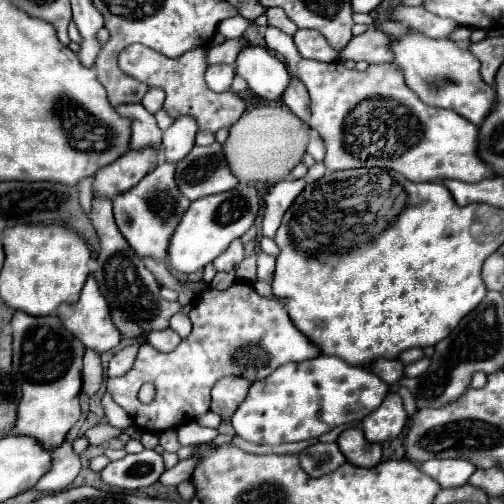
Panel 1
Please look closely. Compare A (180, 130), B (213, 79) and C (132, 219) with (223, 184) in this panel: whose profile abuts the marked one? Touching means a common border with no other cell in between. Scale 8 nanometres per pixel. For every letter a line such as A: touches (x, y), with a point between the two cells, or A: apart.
A: touches (185, 155)
B: apart
C: touches (177, 185)

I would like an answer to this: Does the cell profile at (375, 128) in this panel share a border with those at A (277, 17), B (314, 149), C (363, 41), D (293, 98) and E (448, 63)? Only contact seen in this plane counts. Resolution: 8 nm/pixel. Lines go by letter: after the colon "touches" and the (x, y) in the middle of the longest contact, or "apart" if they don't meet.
A: touches (281, 30)
B: touches (324, 145)
C: touches (379, 63)
D: touches (307, 94)
E: touches (426, 102)

